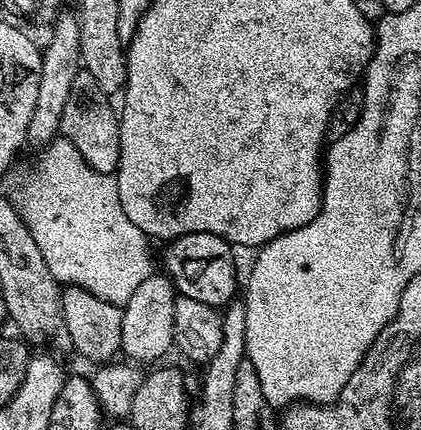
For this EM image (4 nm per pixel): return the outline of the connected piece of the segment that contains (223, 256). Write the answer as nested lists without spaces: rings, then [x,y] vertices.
[[[189,233],[170,240],[163,251],[163,267],[176,292],[185,297],[193,297],[193,301],[201,301],[216,309],[223,309],[236,298],[235,295],[235,255],[232,244],[213,233]]]

